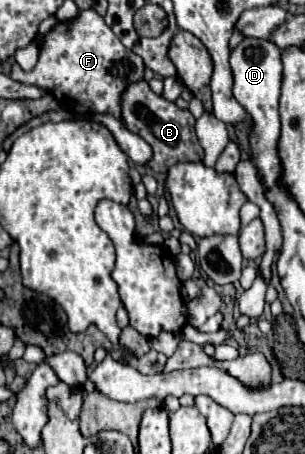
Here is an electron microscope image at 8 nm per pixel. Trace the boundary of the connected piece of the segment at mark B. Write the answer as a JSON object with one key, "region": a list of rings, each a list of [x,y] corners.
{"region":[[[146,80],[128,84],[126,90],[122,92],[120,104],[122,104],[122,122],[126,124],[126,128],[142,136],[152,146],[152,158],[148,166],[154,172],[166,174],[168,164],[172,166],[178,160],[200,162],[204,158],[202,146],[198,144],[198,138],[194,134],[194,116],[190,114],[190,110],[184,110],[182,114],[182,110],[174,102],[168,102],[166,98],[154,94]]]}

